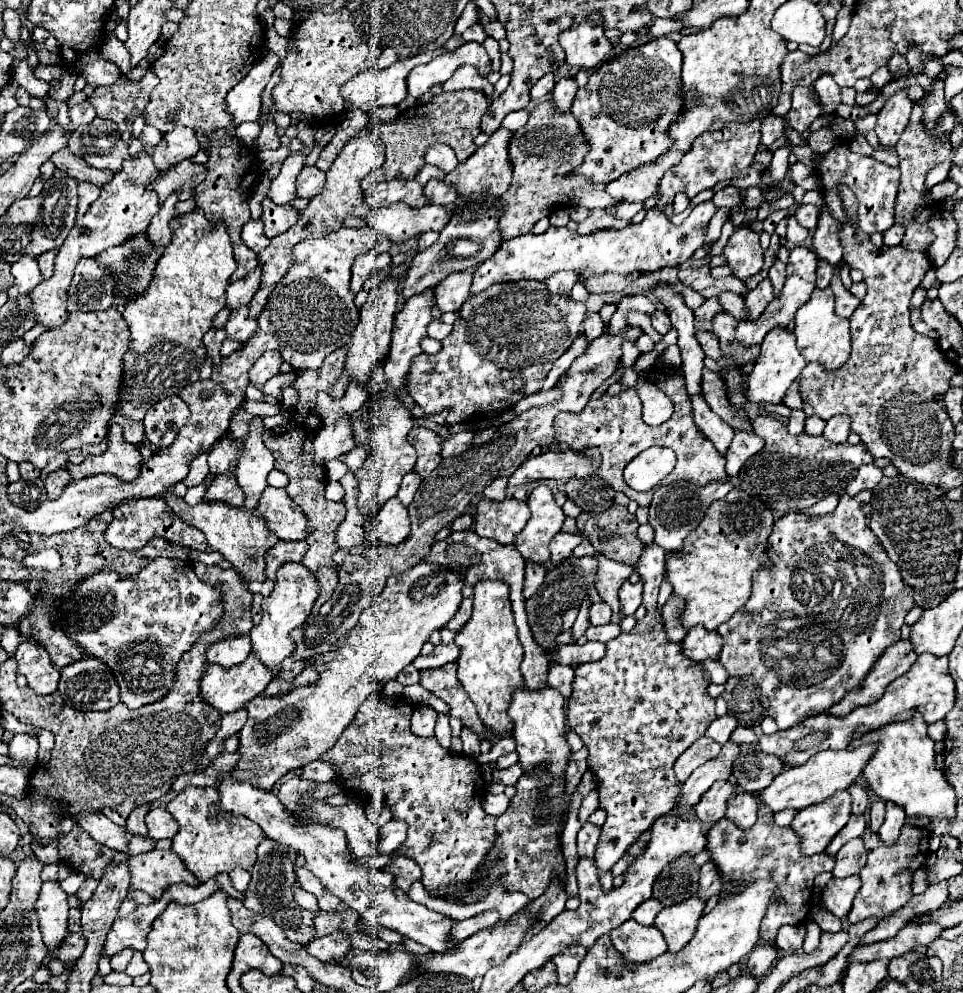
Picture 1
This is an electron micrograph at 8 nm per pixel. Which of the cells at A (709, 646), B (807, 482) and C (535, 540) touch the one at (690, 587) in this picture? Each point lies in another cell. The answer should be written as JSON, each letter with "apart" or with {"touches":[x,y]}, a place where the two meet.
{"A":{"touches":[703,627]},"B":{"touches":[752,496]},"C":"apart"}

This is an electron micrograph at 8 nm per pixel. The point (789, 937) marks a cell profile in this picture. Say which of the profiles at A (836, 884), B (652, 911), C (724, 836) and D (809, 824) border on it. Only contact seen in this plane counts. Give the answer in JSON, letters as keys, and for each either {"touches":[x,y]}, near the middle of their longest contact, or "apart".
{"A":"apart","B":"apart","C":{"touches":[783,926]},"D":"apart"}

